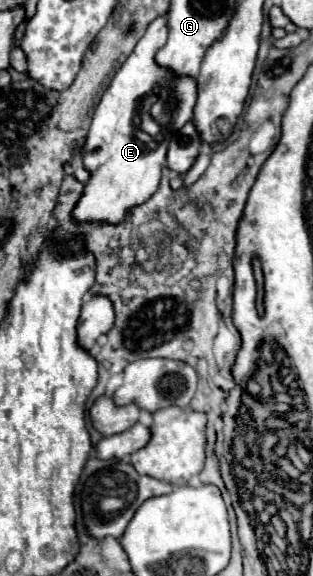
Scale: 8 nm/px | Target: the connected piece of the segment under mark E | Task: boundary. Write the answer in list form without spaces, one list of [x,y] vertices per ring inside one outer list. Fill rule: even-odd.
[[[158,17],[148,25],[144,37],[136,43],[132,55],[114,75],[100,105],[96,107],[92,127],[86,137],[84,157],[82,157],[84,167],[92,171],[92,179],[86,183],[84,195],[74,209],[76,221],[120,223],[126,217],[126,211],[130,207],[144,203],[158,189],[160,171],[166,163],[168,141],[152,141],[152,135],[148,135],[148,131],[144,131],[140,123],[134,123],[134,109],[146,93],[168,83],[176,99],[176,109],[172,111],[174,131],[180,131],[188,121],[194,119],[194,105],[198,97],[196,79],[188,75],[178,77],[170,69],[160,67],[154,59],[156,51],[164,45],[164,39],[166,39],[164,17]],[[168,75],[170,75],[170,81],[168,81]],[[172,77],[176,77],[176,81]]]

